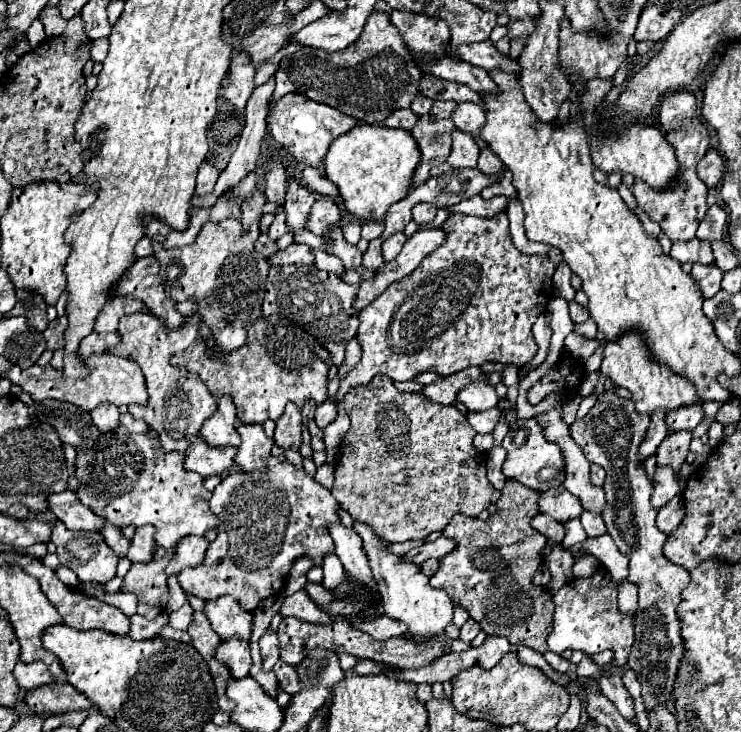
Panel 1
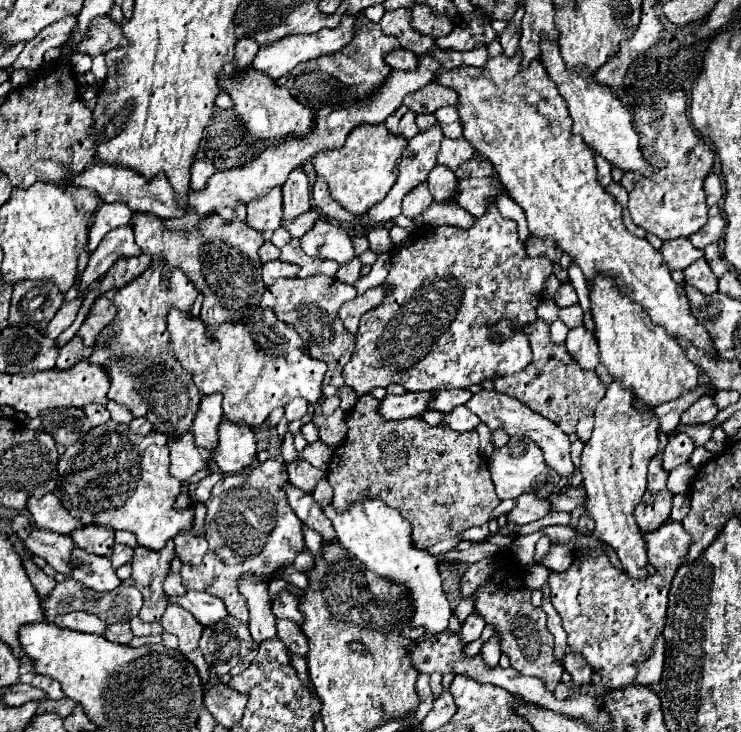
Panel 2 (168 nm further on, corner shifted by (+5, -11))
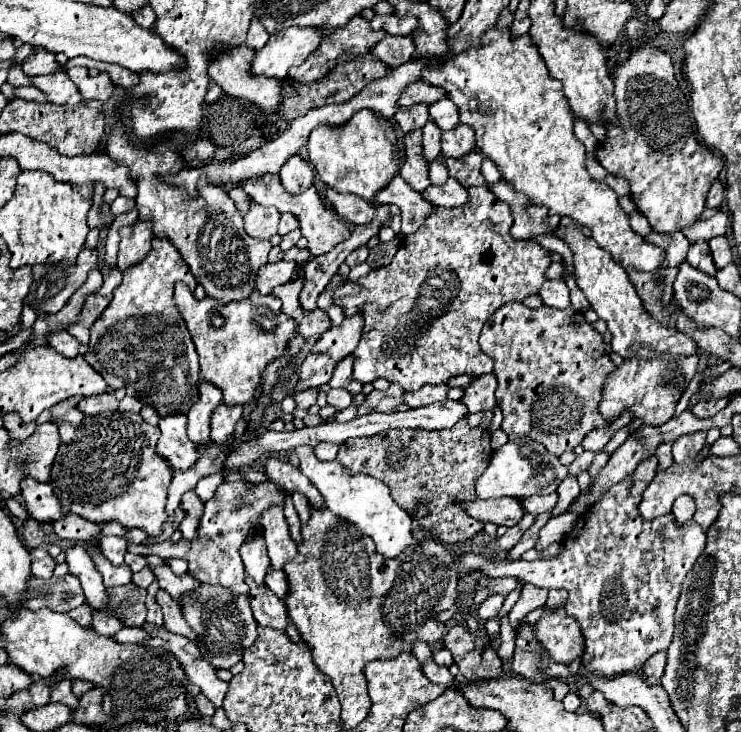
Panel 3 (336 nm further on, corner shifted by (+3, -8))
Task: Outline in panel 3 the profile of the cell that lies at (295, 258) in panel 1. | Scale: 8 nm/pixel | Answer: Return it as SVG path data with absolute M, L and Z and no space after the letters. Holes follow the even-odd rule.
M279 261L279 263L267 263L259 269L257 273L257 289L263 295L269 295L277 285L283 285L287 281L291 281L293 273L295 273L297 263L287 263L287 261Z

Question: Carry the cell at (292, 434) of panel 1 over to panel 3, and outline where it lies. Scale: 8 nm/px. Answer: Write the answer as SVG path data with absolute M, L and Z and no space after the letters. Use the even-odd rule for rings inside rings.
M305 389L301 393L295 393L295 403L299 409L309 409L317 401L317 389Z

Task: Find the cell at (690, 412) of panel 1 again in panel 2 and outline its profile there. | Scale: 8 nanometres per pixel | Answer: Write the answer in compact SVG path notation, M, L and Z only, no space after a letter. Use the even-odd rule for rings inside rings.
M703 396L703 400L697 400L695 404L691 404L683 416L681 416L681 426L699 426L699 424L709 424L715 414L717 414L717 406L713 404L711 396Z

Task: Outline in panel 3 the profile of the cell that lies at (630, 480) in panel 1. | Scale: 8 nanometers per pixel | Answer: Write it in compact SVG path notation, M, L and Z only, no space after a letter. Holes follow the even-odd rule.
M631 357L631 361L623 361L619 367L615 367L615 371L605 379L603 385L603 399L599 403L599 411L601 415L613 423L621 411L629 409L633 411L635 417L643 419L645 425L663 425L665 421L669 421L675 415L675 405L683 395L683 389L689 385L689 381L693 379L695 371L697 371L697 363L699 357L657 357L657 361L645 361L645 357Z

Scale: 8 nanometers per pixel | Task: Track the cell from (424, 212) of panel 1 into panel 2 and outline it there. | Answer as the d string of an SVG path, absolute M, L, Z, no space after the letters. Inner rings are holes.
M419 184L419 188L411 190L405 198L403 198L403 216L407 218L415 218L421 216L423 210L427 210L433 202L433 196L427 190L427 184Z

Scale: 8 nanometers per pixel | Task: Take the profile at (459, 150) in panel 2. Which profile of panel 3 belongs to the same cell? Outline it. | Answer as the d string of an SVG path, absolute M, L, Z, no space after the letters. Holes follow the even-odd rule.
M459 123L457 129L451 129L451 131L445 131L443 137L441 137L441 153L443 157L463 157L465 153L473 151L475 149L475 133L469 125L463 125Z

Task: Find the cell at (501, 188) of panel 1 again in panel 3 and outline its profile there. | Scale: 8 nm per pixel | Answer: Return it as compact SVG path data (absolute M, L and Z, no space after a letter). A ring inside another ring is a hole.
M449 179L441 187L429 187L423 193L425 201L429 201L435 207L463 207L467 203L467 189L461 187L455 179Z

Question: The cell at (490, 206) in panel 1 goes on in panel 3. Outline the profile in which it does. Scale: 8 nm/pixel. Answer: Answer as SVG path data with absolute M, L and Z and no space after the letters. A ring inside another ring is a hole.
M401 175L393 177L393 181L381 189L381 193L377 193L377 197L373 199L375 205L383 205L383 203L395 203L401 209L401 217L403 217L403 225L401 225L401 235L411 235L419 229L419 225L425 221L425 217L435 211L433 205L429 205L421 193L417 193L415 189L411 189L405 179Z

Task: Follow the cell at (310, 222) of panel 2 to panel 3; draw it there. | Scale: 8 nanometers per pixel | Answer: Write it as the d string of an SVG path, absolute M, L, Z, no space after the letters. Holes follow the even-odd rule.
M283 213L283 215L281 215L281 223L279 223L279 235L281 235L281 237L287 235L289 231L297 229L297 227L299 227L299 223L297 223L297 219L295 219L293 213Z

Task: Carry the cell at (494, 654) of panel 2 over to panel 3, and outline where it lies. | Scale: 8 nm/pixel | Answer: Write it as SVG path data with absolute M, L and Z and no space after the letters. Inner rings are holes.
M525 583L519 601L515 603L515 607L513 607L511 613L509 613L509 617L511 617L511 627L515 627L529 611L533 611L533 609L537 609L537 607L543 607L545 601L547 601L547 591L545 591L545 589L539 589L539 587L535 587L535 585Z

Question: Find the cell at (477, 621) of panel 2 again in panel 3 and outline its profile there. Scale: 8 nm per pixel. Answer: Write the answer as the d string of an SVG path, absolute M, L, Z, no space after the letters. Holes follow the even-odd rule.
M491 595L491 597L487 597L487 599L481 603L479 611L477 611L479 621L481 621L481 623L485 623L485 621L493 619L493 617L499 613L499 609L501 609L503 601L505 601L505 597L503 597L503 595Z

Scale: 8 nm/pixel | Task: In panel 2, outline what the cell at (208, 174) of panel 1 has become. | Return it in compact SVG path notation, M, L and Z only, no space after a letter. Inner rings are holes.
M195 160L191 166L191 190L201 192L207 186L207 180L213 176L215 168L211 160Z

